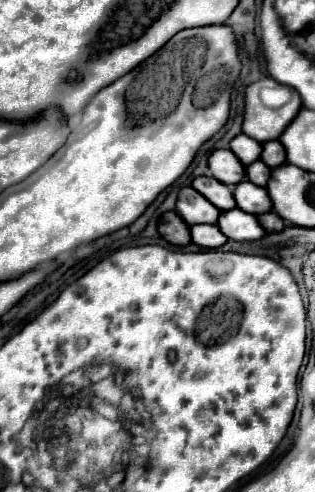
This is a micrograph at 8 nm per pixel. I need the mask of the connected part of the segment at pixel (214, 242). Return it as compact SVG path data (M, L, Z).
M198 224L192 226L190 232L192 232L192 242L202 248L220 248L228 240L216 224Z

